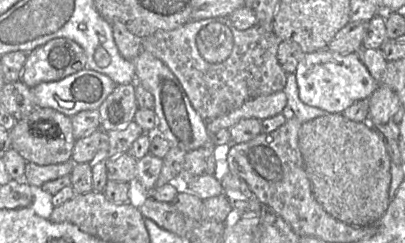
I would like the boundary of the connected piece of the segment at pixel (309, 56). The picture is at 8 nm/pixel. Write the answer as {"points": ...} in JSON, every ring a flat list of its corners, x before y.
{"points":[[327,49,305,53,295,76,300,99,328,113,342,113,356,101,369,98,379,86,356,53,340,54]]}

